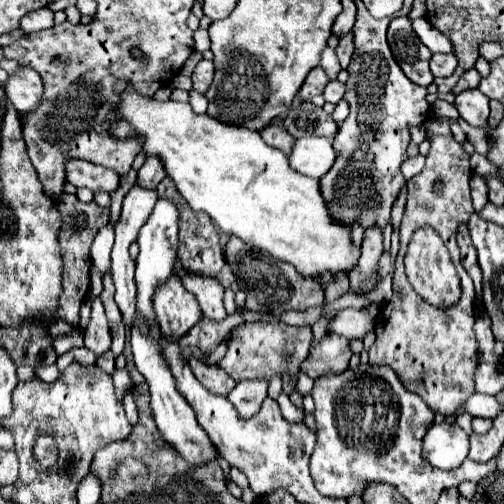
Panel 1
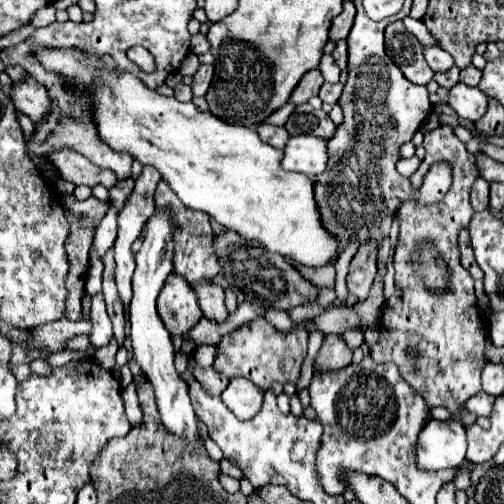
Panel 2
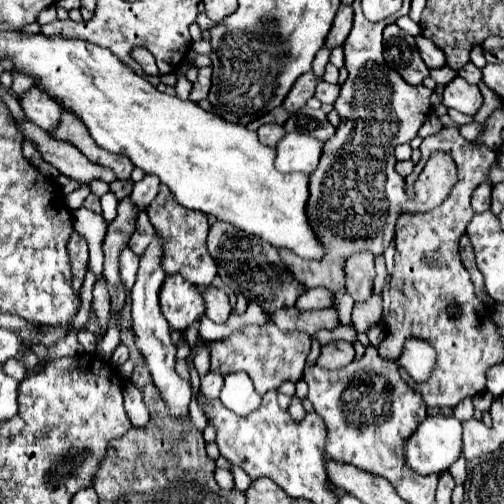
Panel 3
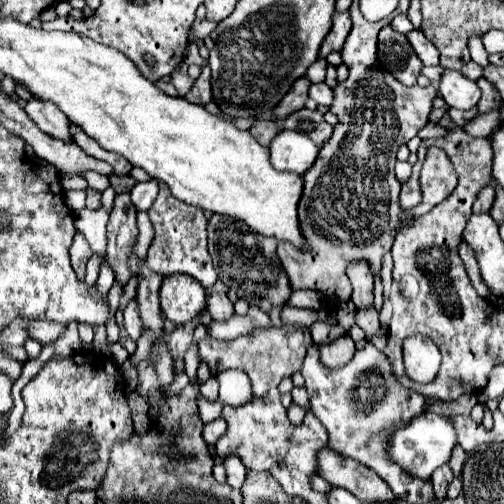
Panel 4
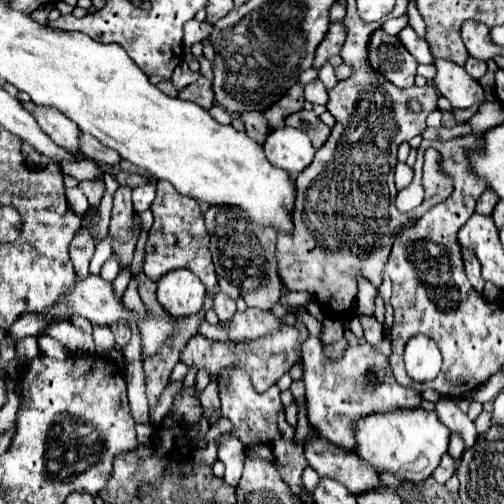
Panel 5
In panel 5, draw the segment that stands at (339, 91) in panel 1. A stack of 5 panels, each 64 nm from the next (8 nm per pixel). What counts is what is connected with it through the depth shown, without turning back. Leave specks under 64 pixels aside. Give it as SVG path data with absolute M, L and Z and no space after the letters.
M314 80L314 82L306 84L304 92L306 92L306 100L312 102L312 104L322 104L324 106L328 102L328 92L326 92L326 88L320 80Z

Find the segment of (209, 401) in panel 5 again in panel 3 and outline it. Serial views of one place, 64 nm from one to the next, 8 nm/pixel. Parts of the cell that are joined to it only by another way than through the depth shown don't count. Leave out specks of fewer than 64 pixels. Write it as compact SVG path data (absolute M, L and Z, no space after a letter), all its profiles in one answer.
M208 372L204 378L200 378L200 392L208 398L218 398L222 386L224 386L224 378L218 372Z

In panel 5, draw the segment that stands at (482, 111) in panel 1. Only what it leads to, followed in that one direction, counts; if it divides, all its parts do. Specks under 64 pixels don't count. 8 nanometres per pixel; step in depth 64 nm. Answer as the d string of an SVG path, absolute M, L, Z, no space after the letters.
M436 58L436 78L434 84L440 90L444 98L452 104L452 108L470 108L474 104L484 102L484 90L482 86L468 76L468 72L462 66L456 66L448 60Z

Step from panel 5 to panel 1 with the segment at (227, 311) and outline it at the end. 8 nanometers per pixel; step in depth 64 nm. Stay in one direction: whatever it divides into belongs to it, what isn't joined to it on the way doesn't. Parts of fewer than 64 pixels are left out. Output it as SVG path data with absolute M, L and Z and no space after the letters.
M178 260L174 262L174 276L178 276L182 286L196 296L196 300L200 302L200 308L202 308L206 318L224 320L224 316L226 316L226 310L222 306L224 288L220 286L220 282L216 278L190 274L182 268L182 264Z

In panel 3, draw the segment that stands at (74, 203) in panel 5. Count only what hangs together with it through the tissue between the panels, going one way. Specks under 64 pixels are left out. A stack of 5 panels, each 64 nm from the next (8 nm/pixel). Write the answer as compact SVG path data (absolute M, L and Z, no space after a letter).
M84 184L84 186L80 186L80 188L76 188L72 194L68 194L66 196L66 202L68 202L68 206L72 208L72 210L76 210L76 208L80 208L82 206L82 202L86 200L86 196L90 194L90 186L88 184Z

